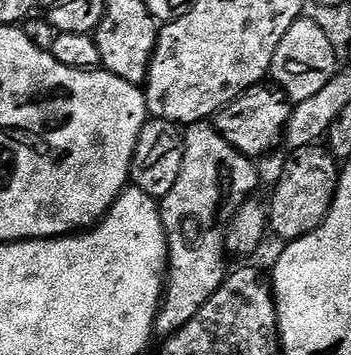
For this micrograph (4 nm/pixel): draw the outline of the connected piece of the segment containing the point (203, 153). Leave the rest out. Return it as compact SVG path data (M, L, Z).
M199 121L196 124L188 125L184 131L184 144L181 162L181 171L177 181L169 194L160 199L159 213L162 218L162 226L167 239L167 270L165 283L163 285L163 299L159 302L159 312L155 315L154 335L159 338L166 338L173 335L217 290L222 286L225 277L228 275L226 260L229 260L227 251L227 233L219 224L230 221L231 217L238 212L241 205L255 194L255 187L259 184L259 172L255 169L256 164L250 157L240 152L214 128L208 121Z

